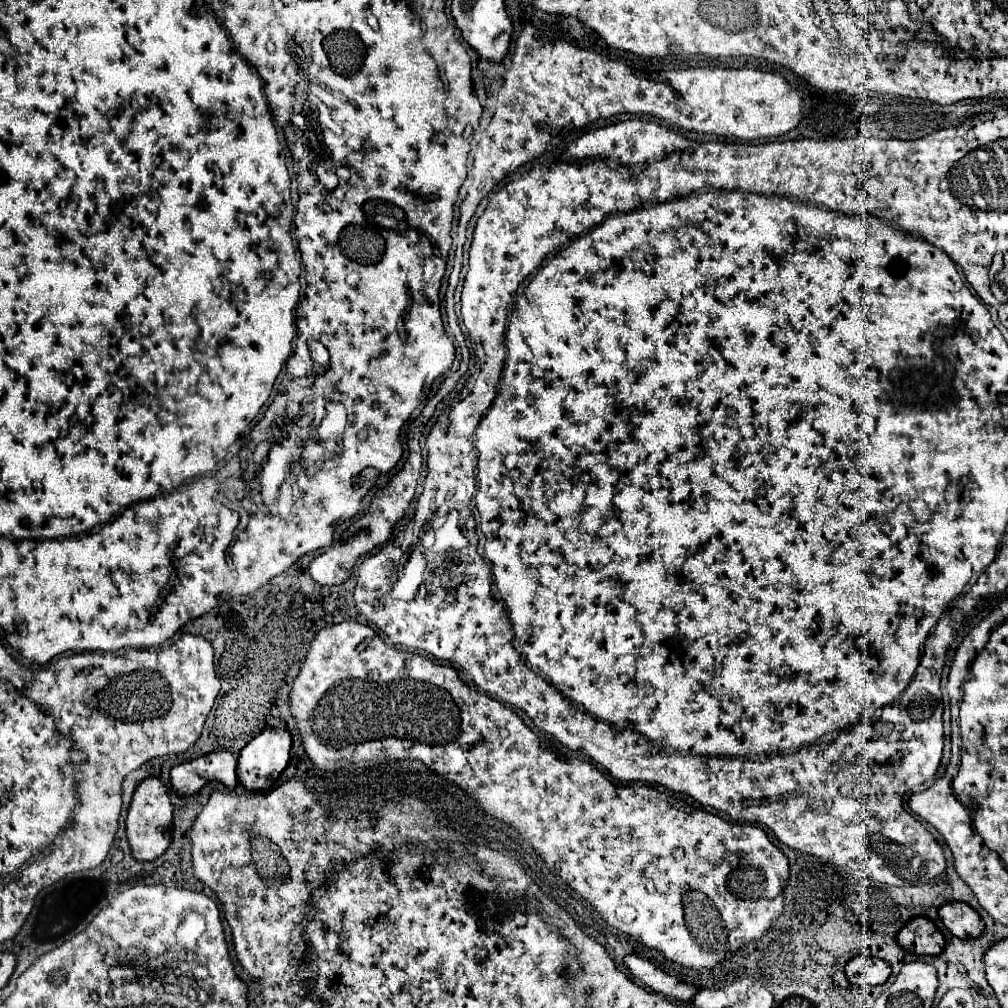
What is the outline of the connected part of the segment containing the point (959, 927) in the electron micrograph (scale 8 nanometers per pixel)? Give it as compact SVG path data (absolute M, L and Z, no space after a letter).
M946 902L938 914L944 926L958 938L978 938L984 932L980 914L964 902Z

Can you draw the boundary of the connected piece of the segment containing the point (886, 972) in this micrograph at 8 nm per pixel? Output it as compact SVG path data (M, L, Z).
M856 956L846 964L848 982L862 988L884 984L888 976L890 976L890 964L876 956Z

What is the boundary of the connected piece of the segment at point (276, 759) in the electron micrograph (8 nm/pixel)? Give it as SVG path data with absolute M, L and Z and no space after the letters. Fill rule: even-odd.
M262 730L240 750L238 782L250 792L270 788L290 762L290 746L292 738L286 730Z

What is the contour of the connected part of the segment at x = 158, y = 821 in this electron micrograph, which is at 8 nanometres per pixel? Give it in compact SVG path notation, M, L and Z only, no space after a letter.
M148 778L144 780L132 796L130 808L128 808L128 816L126 816L126 836L132 848L132 856L138 862L150 862L156 860L158 856L162 856L166 852L166 848L172 842L172 804L166 792L166 786L162 780L158 778Z

